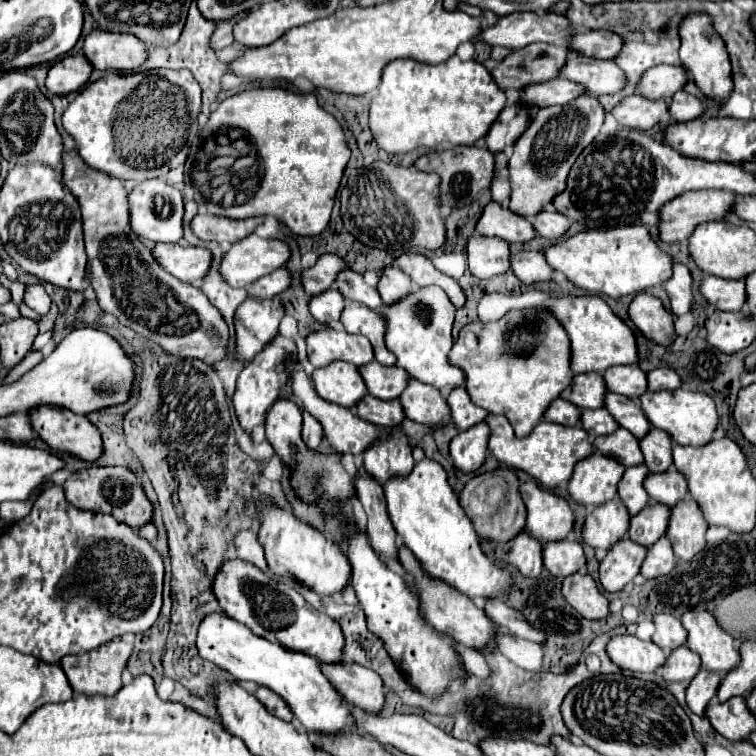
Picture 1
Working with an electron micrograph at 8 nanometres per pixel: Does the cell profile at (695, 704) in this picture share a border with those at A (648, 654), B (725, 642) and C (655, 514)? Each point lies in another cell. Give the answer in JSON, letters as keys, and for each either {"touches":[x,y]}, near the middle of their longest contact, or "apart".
{"A":"apart","B":{"touches":[710,670]},"C":"apart"}

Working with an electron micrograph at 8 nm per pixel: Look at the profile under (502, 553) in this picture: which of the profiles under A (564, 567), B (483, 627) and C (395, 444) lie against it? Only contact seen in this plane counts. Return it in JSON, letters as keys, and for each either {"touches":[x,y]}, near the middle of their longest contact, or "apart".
{"A":{"touches":[542,557]},"B":"apart","C":"apart"}

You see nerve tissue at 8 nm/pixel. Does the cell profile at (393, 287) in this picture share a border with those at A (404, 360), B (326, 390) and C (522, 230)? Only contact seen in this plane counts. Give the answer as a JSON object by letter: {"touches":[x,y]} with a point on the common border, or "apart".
{"A":{"touches":[402,300]},"B":"apart","C":"apart"}

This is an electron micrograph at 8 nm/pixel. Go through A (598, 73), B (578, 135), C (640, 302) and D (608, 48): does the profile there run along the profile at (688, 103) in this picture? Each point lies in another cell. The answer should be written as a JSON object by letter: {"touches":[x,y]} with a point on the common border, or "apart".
{"A":"apart","B":"apart","C":"apart","D":"apart"}

